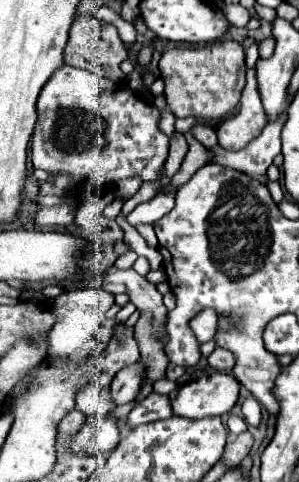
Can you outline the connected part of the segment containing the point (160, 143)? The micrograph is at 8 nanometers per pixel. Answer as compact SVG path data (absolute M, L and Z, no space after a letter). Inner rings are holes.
M68 64L56 70L38 96L36 112L38 122L32 134L34 168L42 168L46 172L66 172L76 186L81 184L83 188L87 175L99 176L99 181L108 184L130 176L138 176L144 182L158 180L160 170L168 158L170 142L158 128L158 108L136 96L136 92L132 92L128 86L120 86L88 70L80 70Z

